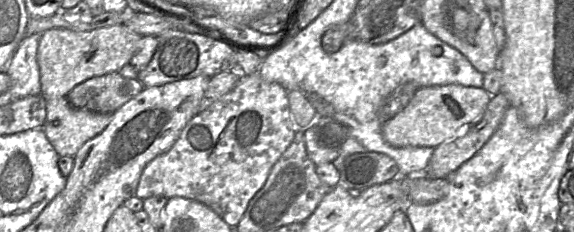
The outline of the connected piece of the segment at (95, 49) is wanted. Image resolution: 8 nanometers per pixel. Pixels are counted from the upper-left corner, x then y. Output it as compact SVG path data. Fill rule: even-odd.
M114 25L92 31L76 32L65 28L50 29L41 34L37 50L41 95L46 101L66 97L78 84L97 76L119 72L139 50L142 36L125 25Z

